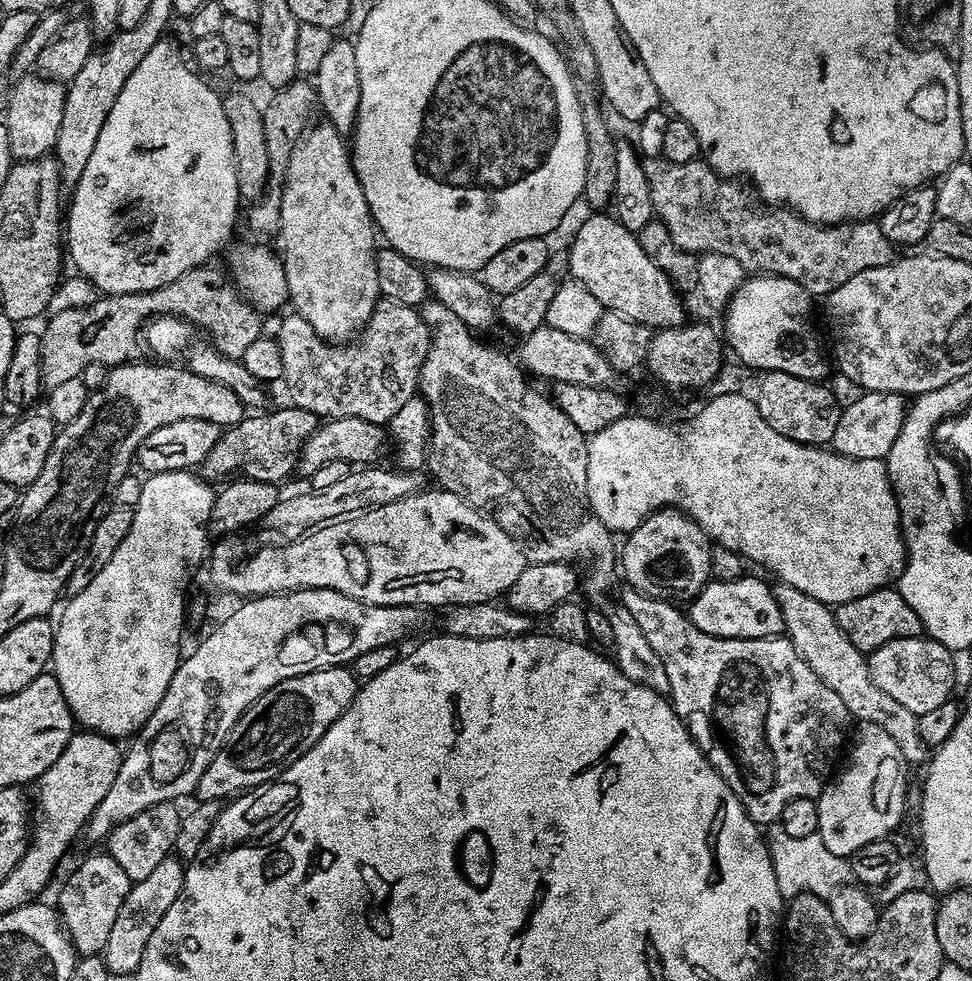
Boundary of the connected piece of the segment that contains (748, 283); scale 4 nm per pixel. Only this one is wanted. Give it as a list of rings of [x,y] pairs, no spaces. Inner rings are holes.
[[[749,275],[723,313],[722,332],[731,355],[733,352],[748,368],[761,368],[760,372],[764,374],[785,371],[797,378],[823,381],[829,375],[830,360],[825,345],[822,340],[820,345],[816,328],[808,317],[812,312],[812,304],[814,300],[808,291],[790,278]]]

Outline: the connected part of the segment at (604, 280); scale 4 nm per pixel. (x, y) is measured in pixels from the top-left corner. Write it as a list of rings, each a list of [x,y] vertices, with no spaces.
[[[592,214],[580,224],[572,245],[566,248],[571,279],[582,282],[605,310],[611,310],[650,329],[676,328],[685,323],[681,293],[642,250],[637,233],[619,223],[612,214]]]

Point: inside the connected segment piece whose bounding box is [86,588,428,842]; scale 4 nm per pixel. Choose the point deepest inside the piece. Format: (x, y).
(266, 639)

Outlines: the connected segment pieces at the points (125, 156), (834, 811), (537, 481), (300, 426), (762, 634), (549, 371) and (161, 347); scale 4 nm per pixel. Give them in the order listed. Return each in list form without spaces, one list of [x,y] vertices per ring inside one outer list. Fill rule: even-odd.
[[[165,38],[150,49],[150,54],[146,54],[142,62],[138,62],[138,70],[134,70],[134,74],[126,78],[122,94],[118,94],[114,106],[110,106],[110,114],[106,114],[102,134],[98,134],[98,143],[94,146],[94,154],[90,154],[90,162],[86,162],[86,170],[82,170],[82,178],[71,189],[72,205],[69,208],[67,205],[66,208],[66,252],[70,260],[76,263],[75,271],[90,280],[97,293],[117,296],[158,290],[158,286],[174,282],[174,278],[186,274],[186,270],[207,265],[211,261],[208,259],[215,252],[220,252],[227,246],[228,239],[236,228],[236,215],[240,212],[242,201],[238,194],[238,174],[234,174],[234,142],[230,142],[230,122],[226,122],[224,102],[221,93],[216,93],[203,80],[205,77],[199,71],[193,70],[189,61],[185,60],[180,57],[175,42],[171,38]]]
[[[860,724],[857,729],[856,737],[854,732],[846,752],[848,765],[833,775],[816,800],[818,835],[822,842],[826,842],[830,854],[845,858],[851,858],[870,842],[891,837],[904,816],[904,799],[908,796],[910,765],[902,750],[898,750],[898,742],[894,742],[882,726]]]
[[[432,298],[427,301],[419,309],[420,316],[426,322],[426,326],[432,332],[432,341],[430,342],[430,350],[426,354],[426,362],[422,362],[422,370],[420,371],[420,385],[418,387],[419,395],[423,396],[428,403],[428,417],[432,420],[432,436],[428,440],[428,451],[426,453],[426,468],[436,475],[436,480],[441,489],[445,492],[453,492],[458,494],[458,498],[462,498],[467,504],[472,505],[485,516],[492,517],[496,523],[500,524],[509,534],[515,536],[521,545],[526,549],[526,555],[534,564],[542,562],[577,562],[576,560],[592,560],[592,569],[582,576],[582,592],[592,599],[592,602],[600,602],[604,595],[612,588],[612,579],[618,576],[618,548],[612,545],[614,539],[613,533],[601,522],[592,509],[592,498],[586,490],[586,462],[588,461],[588,440],[586,434],[582,430],[578,430],[578,426],[574,426],[574,422],[570,422],[570,418],[566,416],[563,410],[556,404],[555,399],[551,395],[548,396],[544,392],[539,392],[533,381],[526,375],[525,369],[521,367],[515,359],[512,360],[504,352],[498,352],[491,348],[488,344],[483,344],[480,340],[475,340],[473,329],[467,328],[462,322],[462,318],[458,318],[458,314],[453,314],[451,310],[446,310],[446,306],[442,306],[436,299]]]
[[[287,407],[245,415],[237,424],[223,429],[218,442],[214,442],[214,450],[206,454],[204,463],[200,465],[199,475],[209,482],[246,479],[279,485],[280,480],[286,479],[297,469],[302,446],[318,427],[318,417],[310,414],[310,410]]]
[[[745,574],[734,582],[712,580],[687,605],[686,615],[698,630],[718,638],[765,640],[784,632],[782,610],[776,601],[775,591],[764,580]]]
[[[545,326],[523,337],[519,343],[519,363],[533,377],[541,376],[542,379],[552,380],[551,382],[556,384],[594,386],[595,388],[606,388],[613,383],[614,373],[610,362],[602,358],[602,354],[596,349],[591,339],[562,334],[562,330],[554,330]]]
[[[157,316],[149,320],[142,329],[143,343],[150,352],[157,355],[157,359],[164,362],[183,362],[194,374],[210,378],[234,390],[234,394],[238,394],[238,398],[249,409],[263,409],[265,389],[254,378],[254,374],[250,374],[250,370],[246,370],[246,366],[242,366],[239,360],[226,358],[217,348],[212,347],[207,339],[196,340],[196,336],[198,337],[197,329],[176,316]]]

